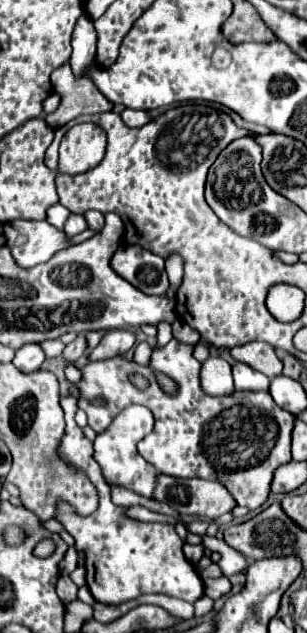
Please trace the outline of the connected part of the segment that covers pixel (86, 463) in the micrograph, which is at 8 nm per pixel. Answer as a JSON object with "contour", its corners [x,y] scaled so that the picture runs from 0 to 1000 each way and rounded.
{"contour":[[[199,626],[199,645],[212,651],[212,689],[199,698],[199,717],[257,742],[283,746],[290,758],[309,765],[322,777],[322,803],[296,815],[251,815],[244,806],[199,793],[186,821],[205,825],[212,837],[244,850],[251,869],[283,875],[283,926],[303,945],[329,954],[394,954],[433,948],[459,938],[537,938],[564,945],[590,945],[609,951],[635,951],[661,942],[661,916],[629,897],[629,891],[596,878],[596,853],[577,847],[570,834],[544,825],[453,825],[414,818],[388,803],[362,793],[362,771],[329,752],[329,739],[303,724],[303,698],[290,698],[270,679],[244,670],[251,629]]]}

